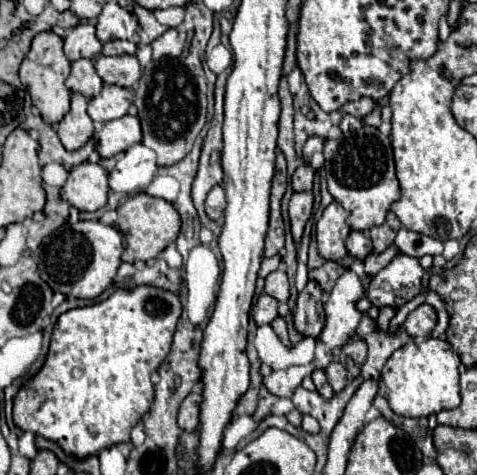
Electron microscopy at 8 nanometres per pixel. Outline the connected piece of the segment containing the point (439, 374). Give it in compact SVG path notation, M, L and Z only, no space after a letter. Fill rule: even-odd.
M426 338L426 340L410 340L406 342L400 350L396 350L388 362L384 364L380 376L386 384L386 400L390 404L390 408L398 414L398 416L408 416L408 418L416 418L416 416L430 416L430 414L438 414L440 410L450 410L456 408L460 404L460 384L458 384L458 366L460 366L460 358L454 352L454 348L440 338Z

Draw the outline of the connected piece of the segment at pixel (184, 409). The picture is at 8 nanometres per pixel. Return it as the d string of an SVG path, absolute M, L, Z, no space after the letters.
M190 392L184 402L180 404L180 412L178 412L178 426L186 432L192 432L198 428L200 424L200 402L202 396L196 392Z

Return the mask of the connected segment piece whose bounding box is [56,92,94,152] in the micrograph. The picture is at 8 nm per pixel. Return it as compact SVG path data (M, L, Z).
M74 92L70 112L56 126L62 146L70 152L82 148L94 134L94 124L90 120L90 116L86 114L86 104L88 104L88 100L82 94Z

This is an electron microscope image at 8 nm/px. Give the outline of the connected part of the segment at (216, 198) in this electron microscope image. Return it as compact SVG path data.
M214 186L210 192L208 192L208 198L206 198L206 214L220 222L222 216L224 216L224 208L226 208L226 194L224 194L224 186Z

